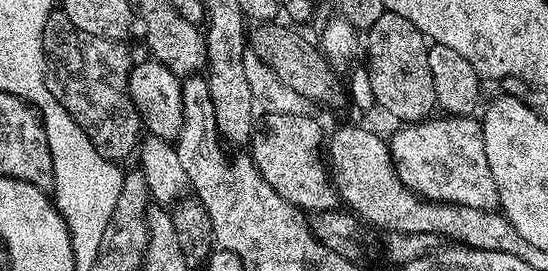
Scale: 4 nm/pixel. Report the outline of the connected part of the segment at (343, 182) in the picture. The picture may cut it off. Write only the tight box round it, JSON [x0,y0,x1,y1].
[325,127,513,253]

